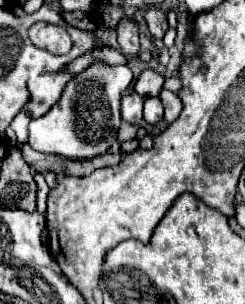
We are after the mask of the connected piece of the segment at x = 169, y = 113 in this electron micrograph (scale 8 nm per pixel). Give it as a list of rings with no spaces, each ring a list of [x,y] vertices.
[[[162,89],[160,97],[162,97],[164,109],[166,109],[166,113],[164,113],[164,119],[166,119],[166,123],[170,125],[174,119],[178,119],[178,113],[182,111],[182,101],[180,101],[180,97],[178,97],[178,95],[170,93],[168,89]]]

